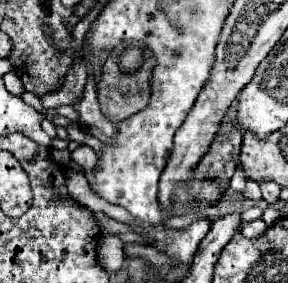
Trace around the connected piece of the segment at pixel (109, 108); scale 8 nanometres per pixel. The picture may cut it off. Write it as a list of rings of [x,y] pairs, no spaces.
[[[108,56],[102,70],[102,82],[98,84],[98,100],[102,114],[110,122],[122,122],[148,104],[150,70],[154,70],[154,56],[148,56],[136,74],[122,74],[118,70],[118,56]]]

